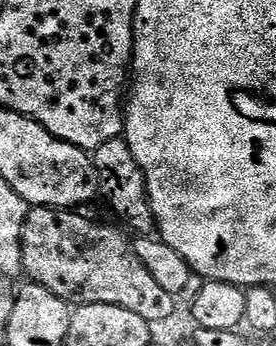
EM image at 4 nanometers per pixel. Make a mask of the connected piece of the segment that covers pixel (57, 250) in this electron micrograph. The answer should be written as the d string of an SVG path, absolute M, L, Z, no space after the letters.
M30 207L25 216L25 228L21 228L23 274L31 277L28 279L34 285L49 288L53 296L75 308L113 304L117 308L129 308L129 312L152 324L169 321L177 307L176 295L165 292L157 284L156 277L137 256L132 239L127 239L128 235L115 226L94 222L74 209Z

